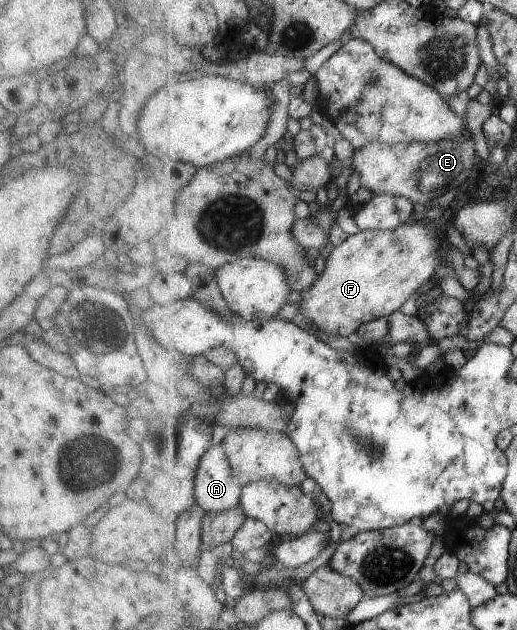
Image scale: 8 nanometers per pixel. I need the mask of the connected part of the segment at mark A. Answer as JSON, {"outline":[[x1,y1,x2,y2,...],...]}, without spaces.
{"outline":[[221,441,200,462,195,481,196,500,206,513,224,512,241,505,243,487,234,477,227,449]]}

